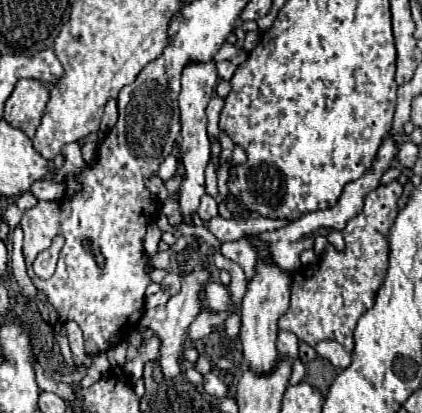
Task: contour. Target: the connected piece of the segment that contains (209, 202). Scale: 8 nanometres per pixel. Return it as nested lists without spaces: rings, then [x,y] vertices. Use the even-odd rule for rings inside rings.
[[[204,195],[204,197],[202,197],[200,207],[198,207],[198,215],[200,215],[200,219],[206,221],[206,223],[208,223],[212,217],[218,215],[218,205],[216,205],[214,197],[210,197],[210,195]]]

